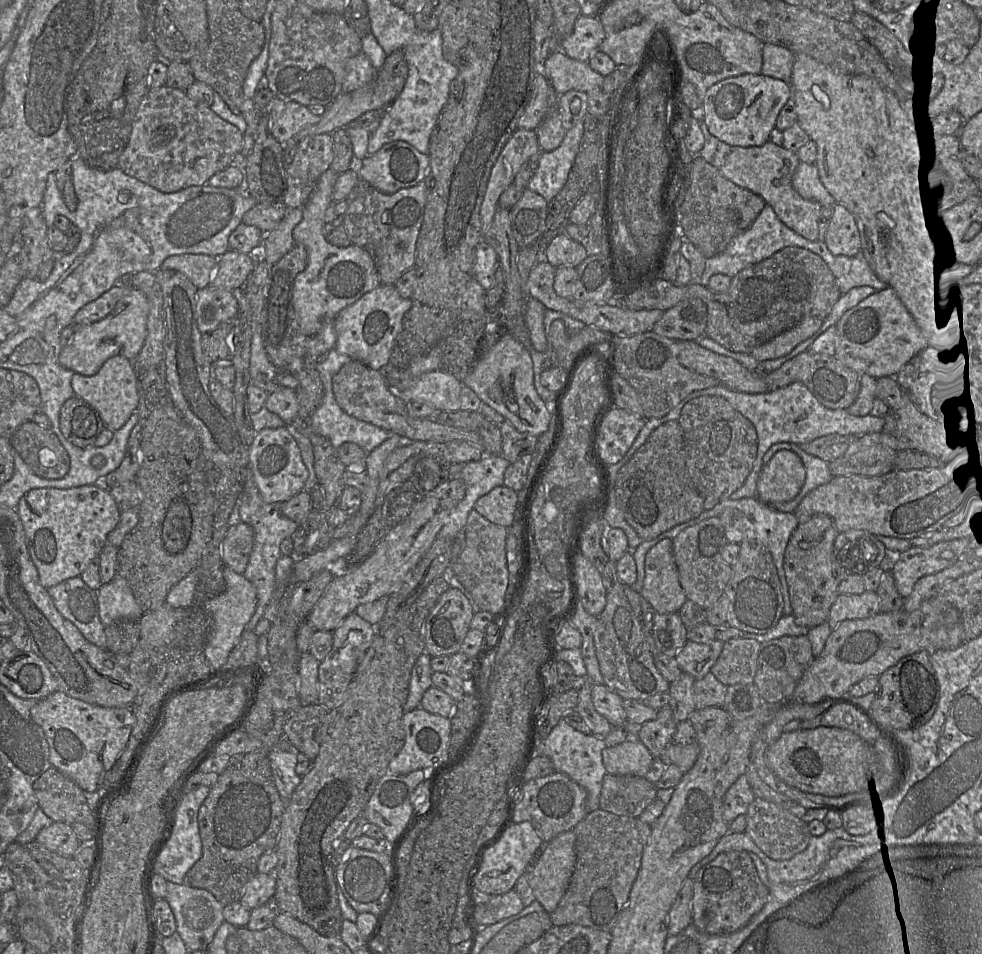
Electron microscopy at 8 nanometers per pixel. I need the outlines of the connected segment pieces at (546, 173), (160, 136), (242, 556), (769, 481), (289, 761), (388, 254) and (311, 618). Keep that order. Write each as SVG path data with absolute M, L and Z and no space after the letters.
M582 120L567 130L559 147L542 152L539 166L527 184L527 189L551 201L565 185L574 164L584 133Z
M161 86L143 97L117 167L163 193L174 193L208 184L214 174L236 163L242 149L243 133L234 125L190 99L185 91Z
M239 522L231 525L221 545L223 563L238 574L243 575L254 544L254 529L249 524Z
M780 450L763 466L756 498L765 504L790 501L799 494L805 478L801 458L793 451Z
M276 744L269 753L269 760L275 786L282 800L287 803L302 778L295 771L297 754L282 751Z
M361 179L346 198L343 226L351 243L364 248L372 256L382 285L395 285L406 271L414 269L425 200L423 182L394 193L382 193Z
M452 477L423 498L418 498L410 515L404 521L393 525L363 562L335 569L333 580L325 588L305 621L315 631L333 632L359 605L387 598L398 591L407 574L429 550L451 510L464 498L465 492L463 480Z

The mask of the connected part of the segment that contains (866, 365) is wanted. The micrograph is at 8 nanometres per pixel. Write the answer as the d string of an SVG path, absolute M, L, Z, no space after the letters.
M889 286L847 310L836 328L837 347L834 357L859 374L868 374L876 379L895 377L915 354L928 345L896 291Z

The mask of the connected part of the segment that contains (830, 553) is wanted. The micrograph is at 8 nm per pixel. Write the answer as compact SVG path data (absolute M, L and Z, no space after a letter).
M824 514L812 516L793 532L784 556L784 571L789 587L795 622L809 629L828 622L838 587L845 577L844 562L835 555L834 542L839 534L833 520Z

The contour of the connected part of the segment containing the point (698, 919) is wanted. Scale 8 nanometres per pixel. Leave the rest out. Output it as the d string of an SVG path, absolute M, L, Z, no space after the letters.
M746 851L720 853L703 866L693 883L692 924L706 934L733 933L758 913L768 898L768 888L761 882Z

